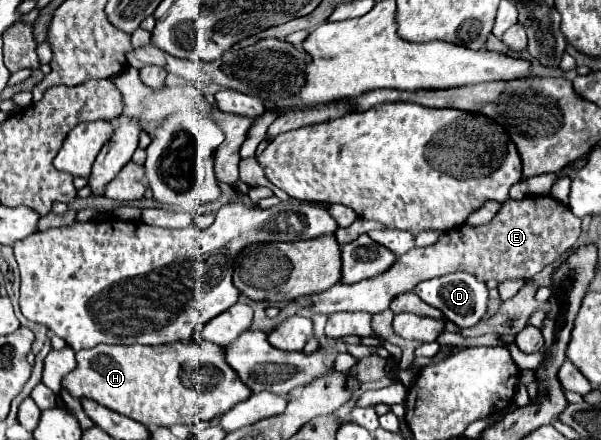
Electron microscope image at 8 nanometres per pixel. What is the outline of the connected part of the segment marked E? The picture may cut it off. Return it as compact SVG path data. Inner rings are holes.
M531 195L525 197L521 201L515 199L507 199L501 207L501 211L497 213L497 217L493 217L489 223L473 227L473 225L461 225L455 227L453 231L445 231L441 235L441 239L429 247L415 247L409 253L397 257L397 263L393 263L393 267L389 267L389 271L375 275L373 279L363 279L359 283L347 285L347 283L337 283L333 285L329 291L323 291L321 295L313 295L313 303L309 305L313 313L337 313L337 311L367 311L367 313L381 313L385 309L389 309L389 303L407 291L413 291L417 283L425 281L425 279L433 279L433 277L441 277L447 273L457 273L457 271L467 271L471 275L475 275L477 279L489 281L489 279L497 279L499 283L507 281L507 279L525 279L529 281L535 273L539 273L545 265L553 263L555 259L559 259L579 237L581 233L581 219L577 219L567 205L559 203L553 197L547 195Z

